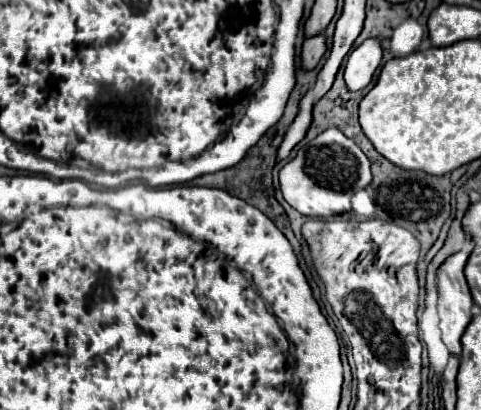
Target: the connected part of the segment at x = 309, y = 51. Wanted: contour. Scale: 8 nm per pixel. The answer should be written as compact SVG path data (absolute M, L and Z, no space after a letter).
M313 35L303 43L303 51L301 51L301 59L303 59L303 67L305 69L313 69L319 59L325 55L327 51L327 37L325 35Z

